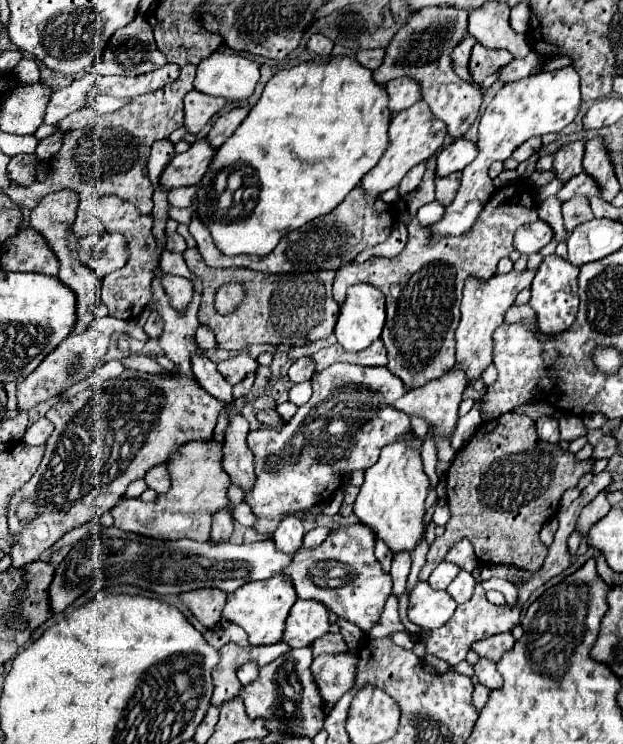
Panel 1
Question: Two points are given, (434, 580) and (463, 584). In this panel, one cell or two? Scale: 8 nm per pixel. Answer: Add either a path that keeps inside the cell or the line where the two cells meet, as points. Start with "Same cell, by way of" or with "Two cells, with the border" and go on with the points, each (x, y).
Two cells, with the border (446, 590), (447, 586), (449, 586), (449, 584), (453, 582), (455, 576), (457, 576), (457, 574), (459, 574), (459, 572), (462, 569)

